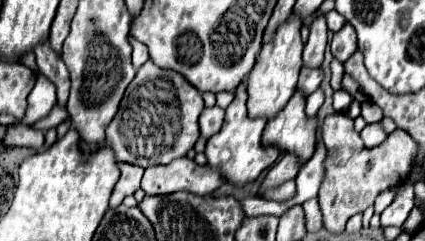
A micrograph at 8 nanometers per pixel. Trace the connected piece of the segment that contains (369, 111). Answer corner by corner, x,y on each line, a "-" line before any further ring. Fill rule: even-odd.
366,102
361,104
361,116
367,124
373,124
379,122
383,118
383,113
377,105

